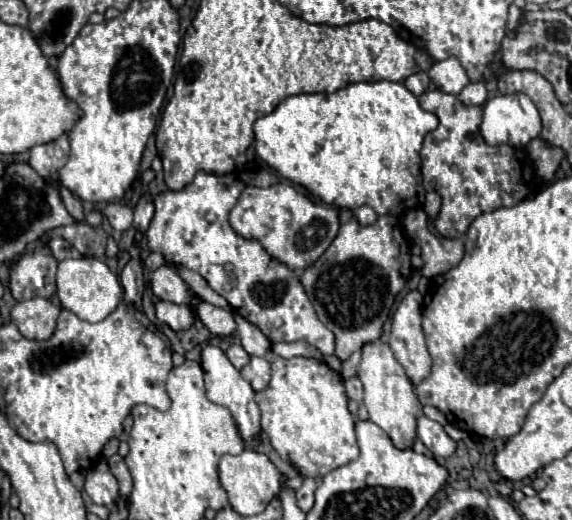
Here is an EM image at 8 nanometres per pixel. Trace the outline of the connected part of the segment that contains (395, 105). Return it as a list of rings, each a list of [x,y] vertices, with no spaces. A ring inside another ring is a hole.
[[[381,80],[381,82],[357,82],[357,84],[349,84],[347,88],[341,88],[333,94],[295,94],[295,96],[289,96],[285,98],[271,114],[267,116],[261,116],[257,118],[257,122],[253,124],[253,132],[255,132],[255,152],[257,156],[263,162],[267,162],[273,170],[277,170],[277,174],[281,174],[281,177],[291,180],[293,184],[299,184],[303,188],[307,188],[313,196],[321,198],[325,204],[329,206],[337,206],[337,208],[359,208],[363,204],[371,206],[379,216],[383,214],[403,214],[407,210],[413,210],[413,208],[421,208],[425,204],[425,190],[421,186],[421,158],[419,158],[419,150],[421,150],[421,144],[423,144],[423,138],[427,132],[433,132],[437,128],[439,120],[435,114],[431,112],[425,112],[417,98],[401,84],[401,82],[387,82],[387,80]]]

